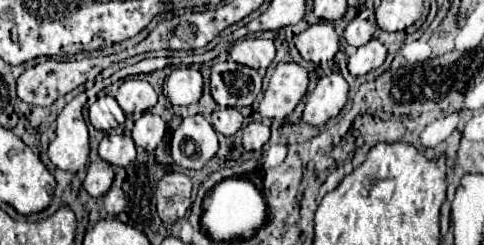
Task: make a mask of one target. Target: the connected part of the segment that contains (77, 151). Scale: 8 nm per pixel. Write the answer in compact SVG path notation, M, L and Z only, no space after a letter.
M80 93L58 115L56 139L48 147L48 157L58 169L76 173L86 167L90 153L88 127L82 117L82 107L86 102L87 96Z

